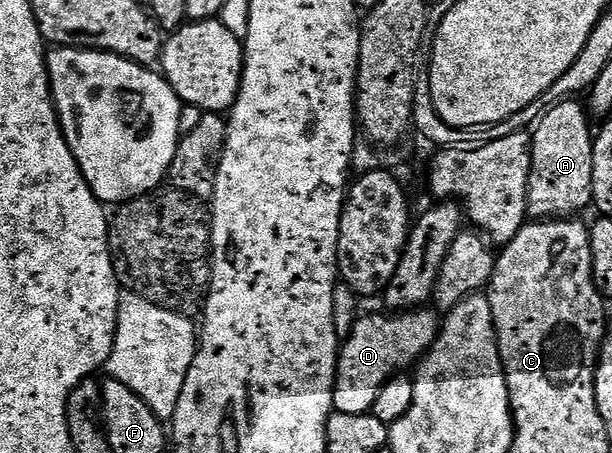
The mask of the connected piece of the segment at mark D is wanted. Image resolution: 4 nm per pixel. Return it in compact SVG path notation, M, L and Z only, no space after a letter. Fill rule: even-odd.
M412 310L392 316L360 315L356 319L351 333L342 341L338 351L334 411L341 414L370 413L381 386L385 386L385 382L400 370L410 369L422 357L437 335L436 313L425 311Z

